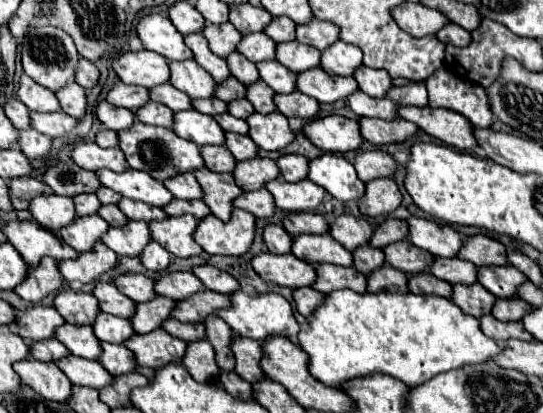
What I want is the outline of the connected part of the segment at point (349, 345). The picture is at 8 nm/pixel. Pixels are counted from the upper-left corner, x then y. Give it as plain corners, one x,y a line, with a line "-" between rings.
339,290
327,296
325,304
319,306
319,310
315,310
315,314
309,318
309,324
309,332
299,332
299,346
309,354
313,376
327,386
337,388
355,378
365,378
373,374
387,374
405,382
409,388
417,388
423,380
429,380
435,374
487,362
493,356
501,354
501,346
481,332
477,318
461,312
459,306
451,300
429,294
365,292
361,296
353,290

